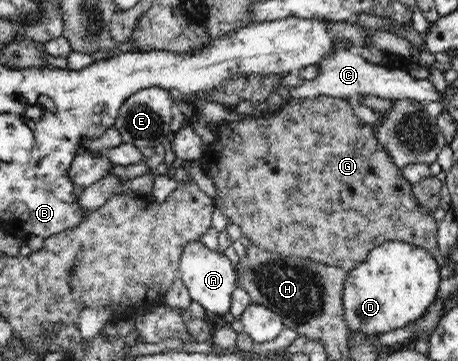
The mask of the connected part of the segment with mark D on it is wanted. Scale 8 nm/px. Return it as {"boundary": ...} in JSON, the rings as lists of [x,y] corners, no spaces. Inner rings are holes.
{"boundary":[[[400,241],[384,243],[370,249],[367,257],[357,262],[346,275],[342,296],[346,324],[349,330],[376,336],[406,326],[428,311],[433,304],[438,282],[441,279],[438,264],[428,255],[426,249]]]}

